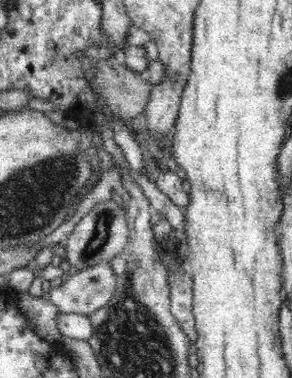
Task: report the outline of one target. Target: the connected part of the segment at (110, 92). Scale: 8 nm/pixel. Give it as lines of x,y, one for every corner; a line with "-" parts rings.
102,55
97,63
97,70
91,88
99,94
114,116
121,120
133,119
146,110
146,105
151,95
153,84
150,81
143,81
140,73
132,71
126,63
119,63
112,56

